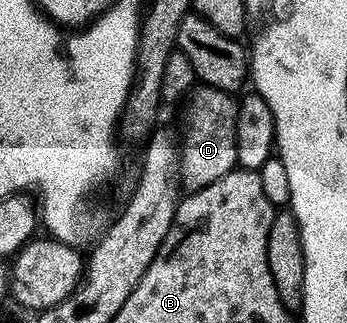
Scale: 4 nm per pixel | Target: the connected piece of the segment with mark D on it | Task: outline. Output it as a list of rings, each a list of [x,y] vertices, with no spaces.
[[[204,85],[198,86],[188,99],[185,136],[179,139],[179,183],[186,192],[191,192],[219,181],[219,177],[237,167],[238,100],[228,91]]]

